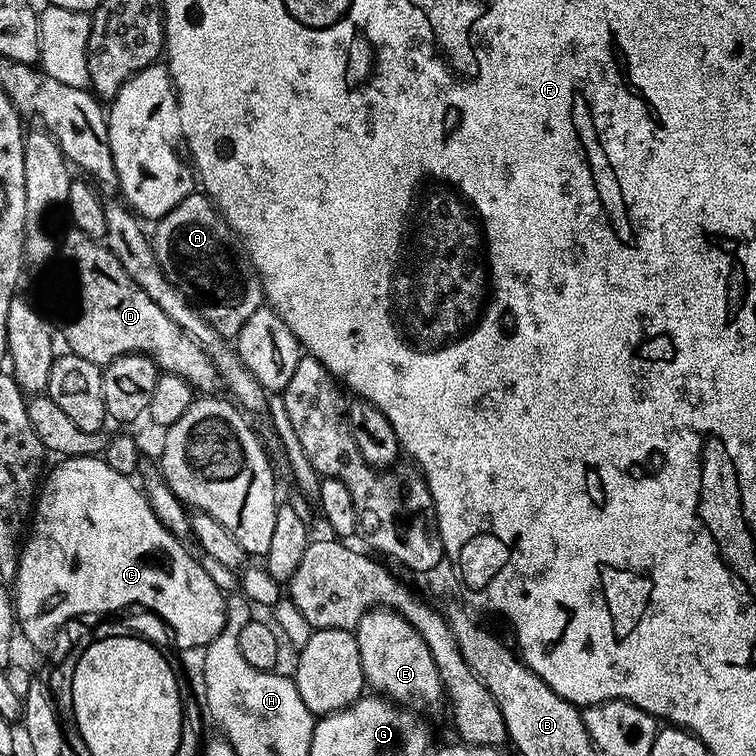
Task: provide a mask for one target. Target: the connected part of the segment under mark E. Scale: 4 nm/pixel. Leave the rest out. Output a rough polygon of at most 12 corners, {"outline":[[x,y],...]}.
{"outline":[[371,608],[354,635],[364,682],[400,706],[441,703],[434,654],[406,618]]}

